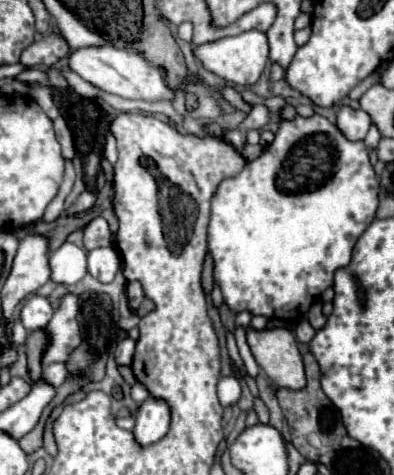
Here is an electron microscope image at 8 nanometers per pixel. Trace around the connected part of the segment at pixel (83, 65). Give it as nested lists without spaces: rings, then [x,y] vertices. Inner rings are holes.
[[[110,44],[106,46],[88,46],[88,48],[78,48],[68,54],[68,66],[74,70],[78,76],[94,84],[96,88],[122,96],[122,98],[132,98],[132,100],[172,100],[174,92],[166,88],[164,78],[158,68],[150,66],[144,56],[138,52],[130,50],[120,50]]]

